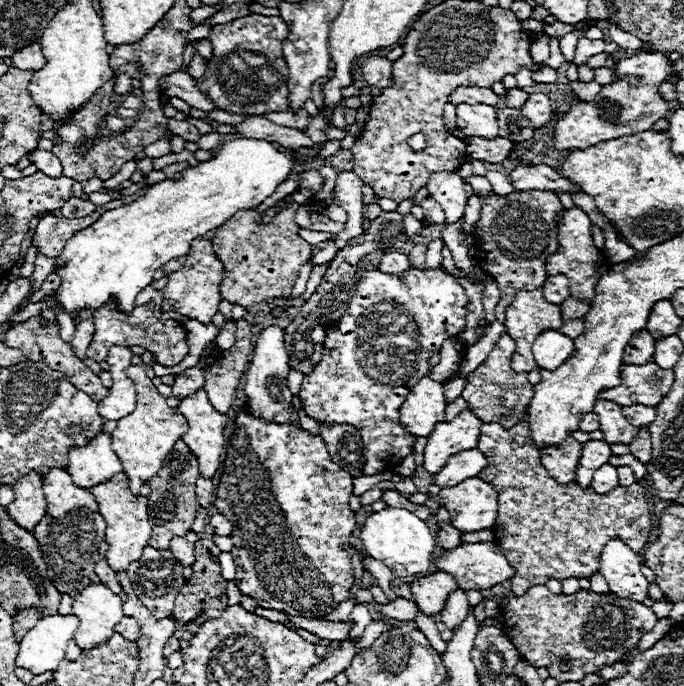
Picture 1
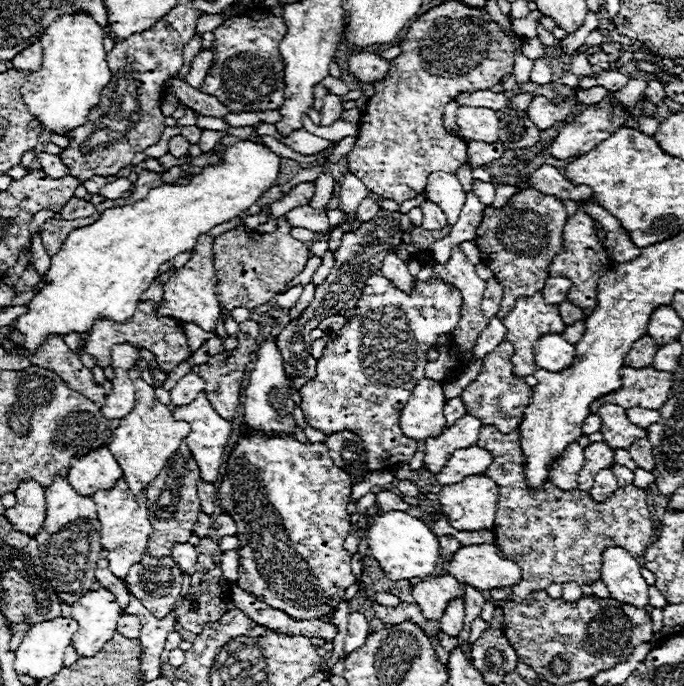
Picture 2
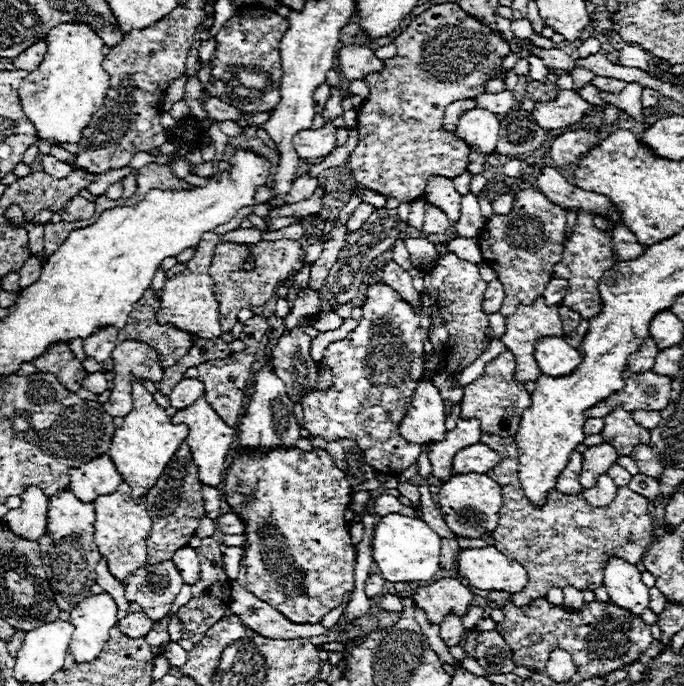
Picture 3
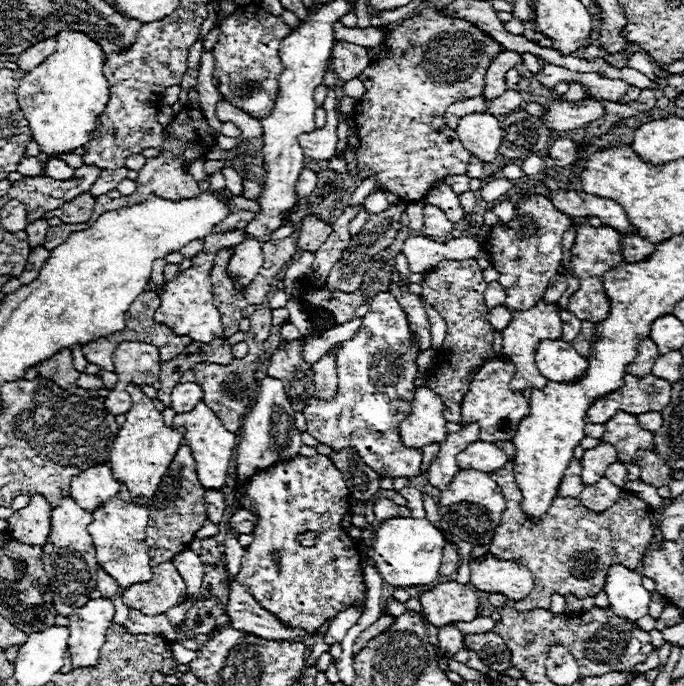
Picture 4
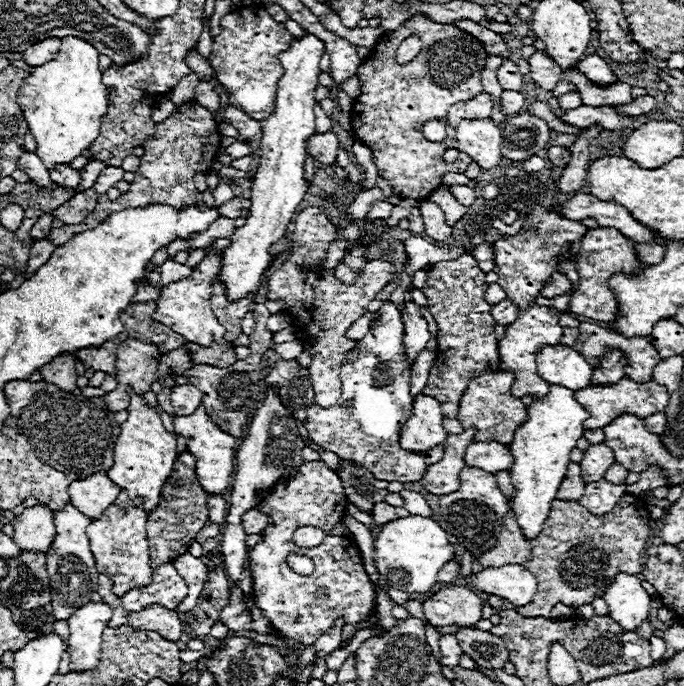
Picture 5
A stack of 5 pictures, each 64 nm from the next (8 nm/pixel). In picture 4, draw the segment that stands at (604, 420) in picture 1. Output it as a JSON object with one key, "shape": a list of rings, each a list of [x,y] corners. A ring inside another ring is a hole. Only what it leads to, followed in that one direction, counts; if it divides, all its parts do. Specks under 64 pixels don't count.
{"shape":[[[616,412],[604,426],[606,432],[602,436],[602,442],[616,448],[618,462],[636,464],[638,450],[654,452],[654,434],[644,430],[636,416],[630,416],[628,412]]]}

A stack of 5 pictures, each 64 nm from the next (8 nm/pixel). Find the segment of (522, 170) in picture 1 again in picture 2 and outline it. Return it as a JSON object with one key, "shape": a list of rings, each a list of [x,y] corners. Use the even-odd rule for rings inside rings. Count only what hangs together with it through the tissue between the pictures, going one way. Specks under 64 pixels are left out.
{"shape":[[[540,166],[528,180],[524,180],[524,184],[534,186],[538,192],[548,194],[548,196],[556,196],[558,200],[574,200],[574,202],[596,202],[594,194],[590,188],[586,186],[576,186],[572,184],[568,178],[564,178],[558,168],[554,166]]]}

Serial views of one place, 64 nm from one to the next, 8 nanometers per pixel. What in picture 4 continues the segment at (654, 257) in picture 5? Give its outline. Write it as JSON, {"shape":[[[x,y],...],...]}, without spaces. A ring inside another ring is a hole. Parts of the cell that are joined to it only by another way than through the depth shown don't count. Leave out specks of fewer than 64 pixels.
{"shape":[[[622,234],[622,246],[624,246],[624,258],[630,262],[642,262],[656,252],[656,244],[642,240],[636,234]]]}

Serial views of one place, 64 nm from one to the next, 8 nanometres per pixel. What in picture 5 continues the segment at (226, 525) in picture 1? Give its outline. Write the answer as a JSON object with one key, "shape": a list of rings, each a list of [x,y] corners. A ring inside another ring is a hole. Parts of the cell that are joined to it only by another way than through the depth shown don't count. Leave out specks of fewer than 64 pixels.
{"shape":[[[246,512],[246,516],[242,516],[242,526],[248,534],[260,534],[268,528],[270,524],[270,516],[262,514],[262,512]]]}

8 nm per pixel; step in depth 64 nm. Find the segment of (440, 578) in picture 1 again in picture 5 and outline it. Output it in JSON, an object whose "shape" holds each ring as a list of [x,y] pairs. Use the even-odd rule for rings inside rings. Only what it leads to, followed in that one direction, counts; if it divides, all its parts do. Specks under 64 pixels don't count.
{"shape":[[[442,588],[424,604],[426,620],[436,626],[474,626],[480,620],[482,600],[468,588]]]}

